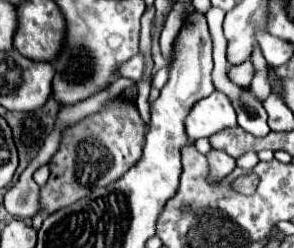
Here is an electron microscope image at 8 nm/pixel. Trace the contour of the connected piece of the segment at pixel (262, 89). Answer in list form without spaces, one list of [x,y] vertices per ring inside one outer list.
[[[255,46],[255,50],[253,50],[253,54],[251,54],[249,60],[251,60],[251,62],[255,64],[255,68],[257,68],[255,78],[253,78],[253,82],[251,82],[251,90],[253,90],[253,94],[255,94],[259,100],[265,100],[267,94],[271,92],[271,84],[269,84],[269,80],[267,80],[269,68],[267,68],[267,62],[265,62],[263,52],[261,52],[259,46]]]

